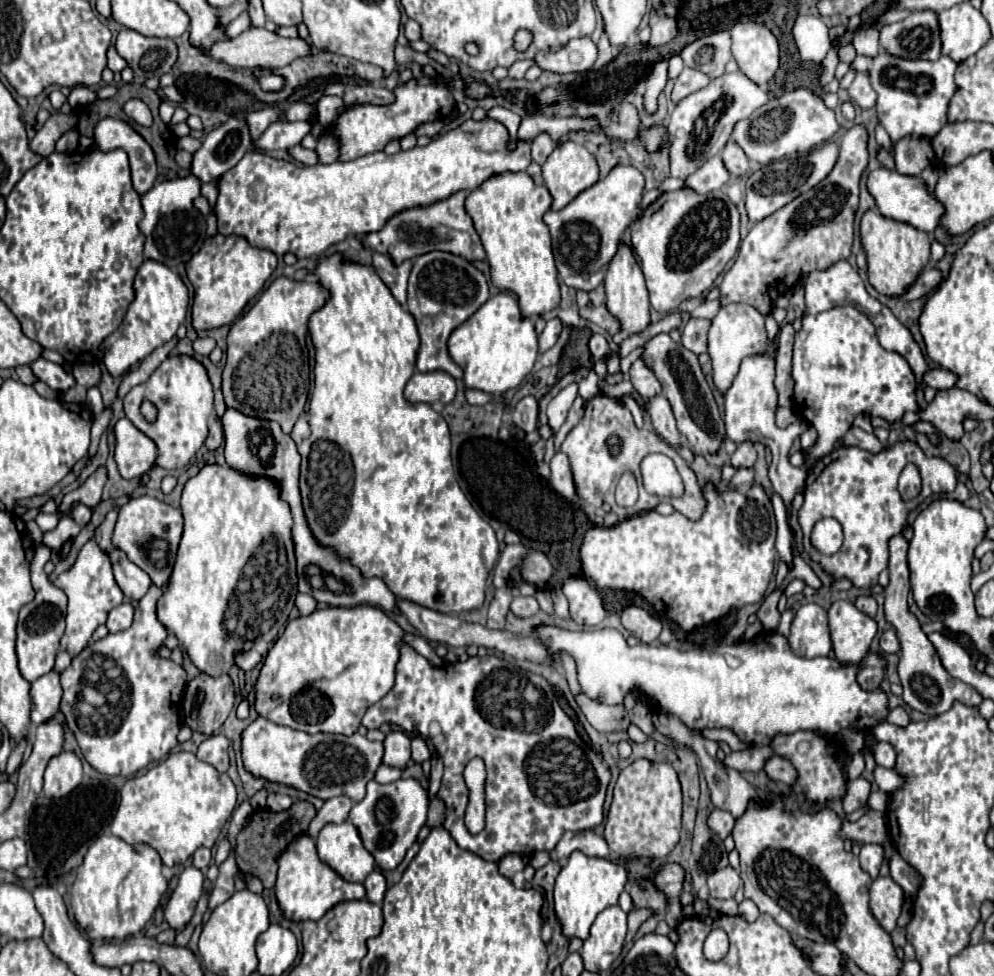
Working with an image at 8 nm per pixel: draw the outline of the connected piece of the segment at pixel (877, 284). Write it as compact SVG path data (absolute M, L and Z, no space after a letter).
M867 210L859 224L859 236L861 246L867 252L867 266L869 266L869 284L879 292L887 296L901 296L909 284L917 278L921 268L929 262L929 236L927 232L921 232L913 228L911 224L897 222L891 218L881 216L877 210Z

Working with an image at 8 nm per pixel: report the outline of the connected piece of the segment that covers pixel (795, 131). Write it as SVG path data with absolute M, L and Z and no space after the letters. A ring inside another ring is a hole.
M797 88L757 108L755 116L743 120L733 130L733 140L745 150L749 160L769 164L791 152L809 152L833 138L839 124L835 112L823 104L823 98L807 88Z

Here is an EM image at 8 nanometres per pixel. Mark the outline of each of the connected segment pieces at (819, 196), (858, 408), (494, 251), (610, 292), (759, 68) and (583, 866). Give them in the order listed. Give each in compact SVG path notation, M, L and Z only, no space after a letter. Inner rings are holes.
M865 124L851 126L839 142L839 160L833 172L821 184L797 196L785 208L773 212L773 216L767 216L751 228L747 238L741 242L735 264L729 268L719 285L722 307L737 302L749 304L761 314L769 314L775 306L775 300L795 282L799 282L801 276L831 268L839 260L849 258L853 244L853 218L859 204L859 182L863 170L869 164L867 138L869 132ZM823 206L829 206L829 218L823 218ZM803 210L807 210L807 214L803 214ZM797 220L823 222L801 224Z
M837 306L815 316L803 316L803 328L795 334L793 344L793 382L793 404L797 412L819 432L815 448L809 450L811 462L817 462L821 456L829 454L835 440L839 440L849 430L855 416L859 414L881 416L889 422L895 422L905 412L919 412L915 398L917 384L907 360L897 352L885 350L875 336L875 326L853 306Z
M527 172L491 178L485 186L469 192L465 202L465 210L487 252L493 284L501 290L513 290L519 296L523 316L545 314L559 304L559 282L551 252L551 236L543 224L543 214L549 208L549 190L545 186L535 186Z
M619 244L617 254L609 262L609 270L605 274L605 292L607 292L607 310L619 320L621 332L613 336L613 342L619 344L621 340L629 338L631 334L637 334L647 328L649 324L649 298L647 298L647 288L645 288L645 278L643 272L633 256L633 250L627 244Z
M747 22L747 24L735 24L731 28L731 40L733 40L733 56L741 68L741 72L745 76L749 76L749 80L753 80L759 88L767 90L768 98L768 83L773 74L779 68L779 44L777 38L765 28L759 26L755 22Z
M573 852L567 864L561 868L555 882L555 916L561 924L561 932L565 938L581 938L589 936L589 928L595 922L595 916L617 904L621 890L627 884L627 872L623 866L613 864L603 858L589 858L583 852Z

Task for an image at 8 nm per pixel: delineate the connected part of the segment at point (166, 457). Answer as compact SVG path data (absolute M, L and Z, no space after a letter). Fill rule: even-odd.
M179 354L167 356L161 366L149 376L147 382L135 386L123 398L125 416L157 444L157 462L167 470L183 470L195 452L203 446L207 438L207 422L213 414L213 386L209 382L207 370L193 356ZM143 400L149 400L157 408L157 420L147 422L141 414Z

